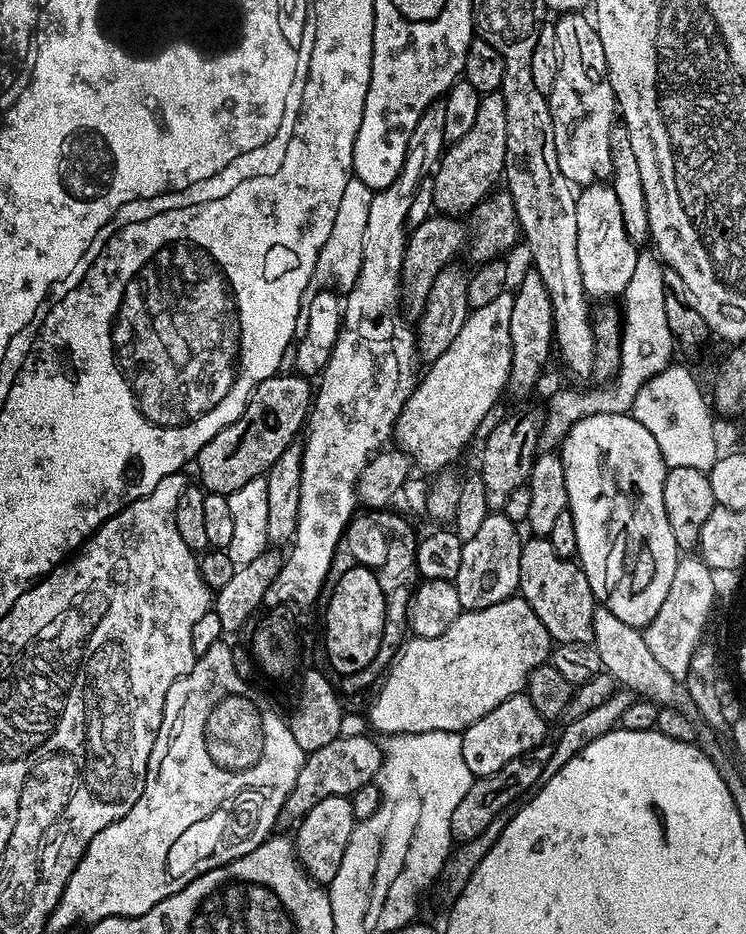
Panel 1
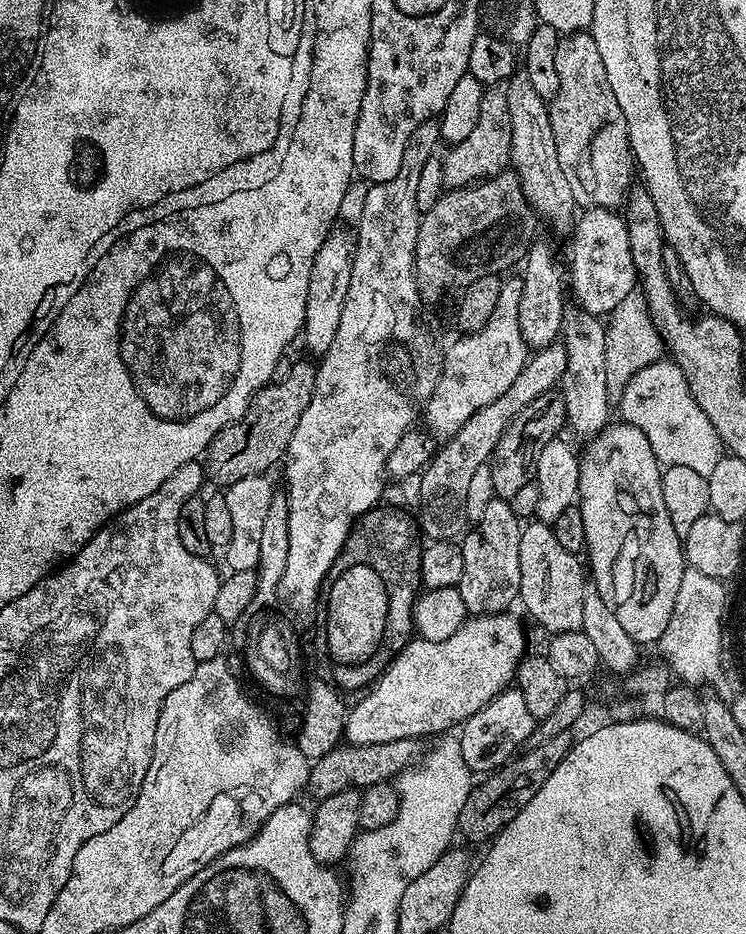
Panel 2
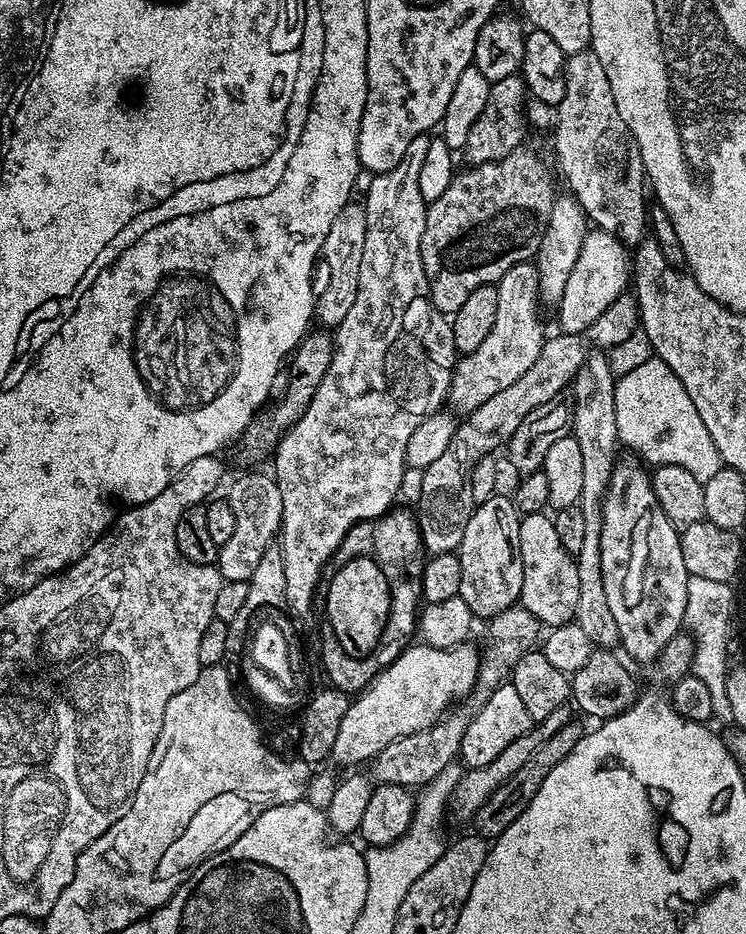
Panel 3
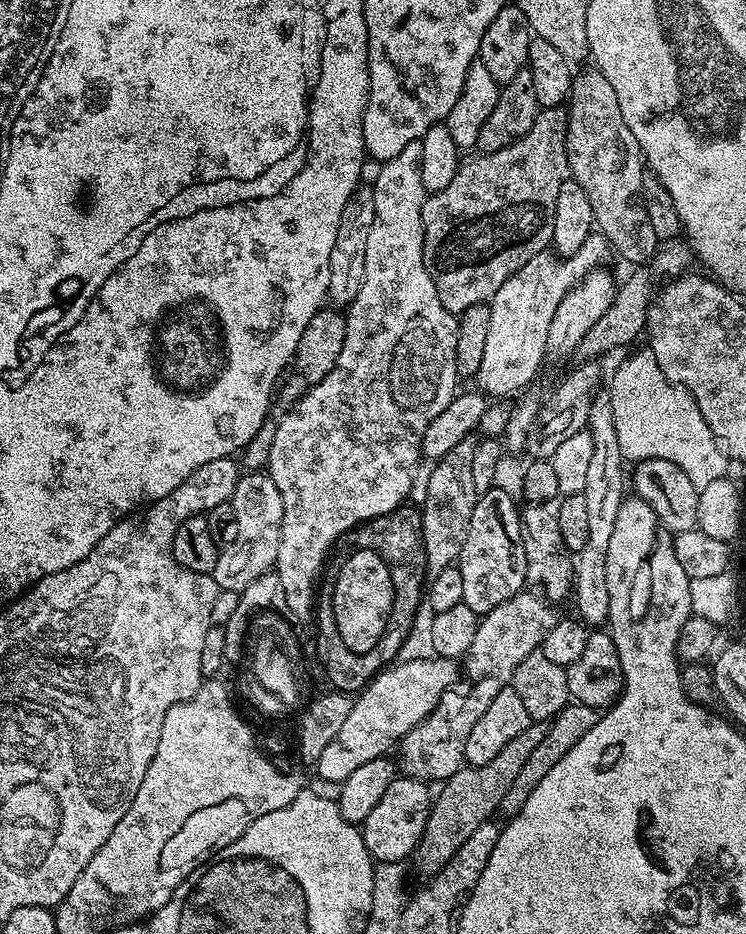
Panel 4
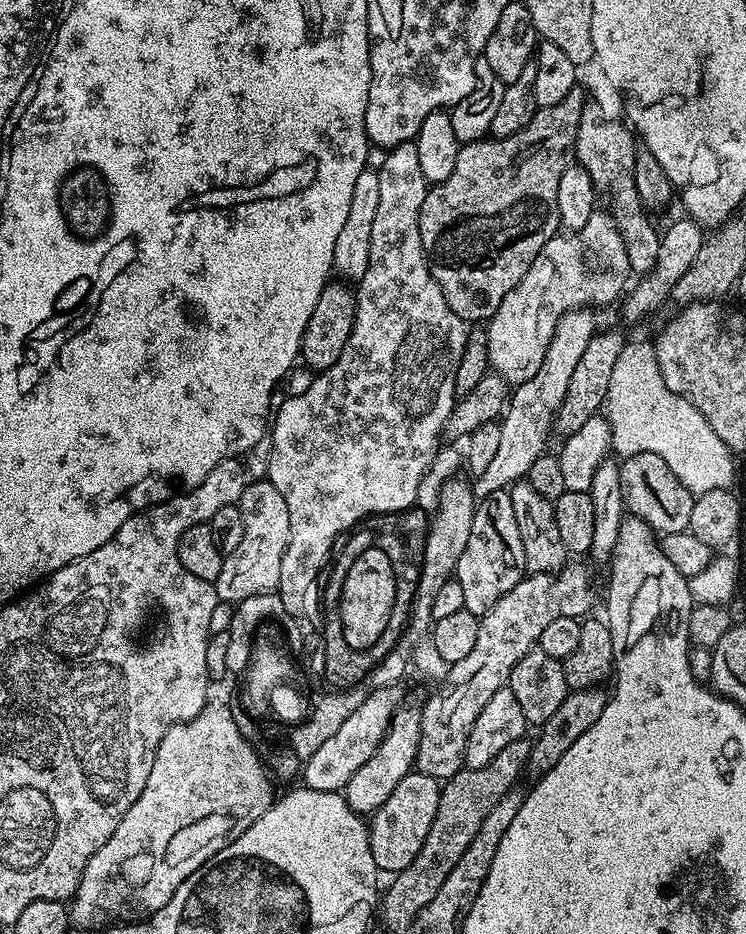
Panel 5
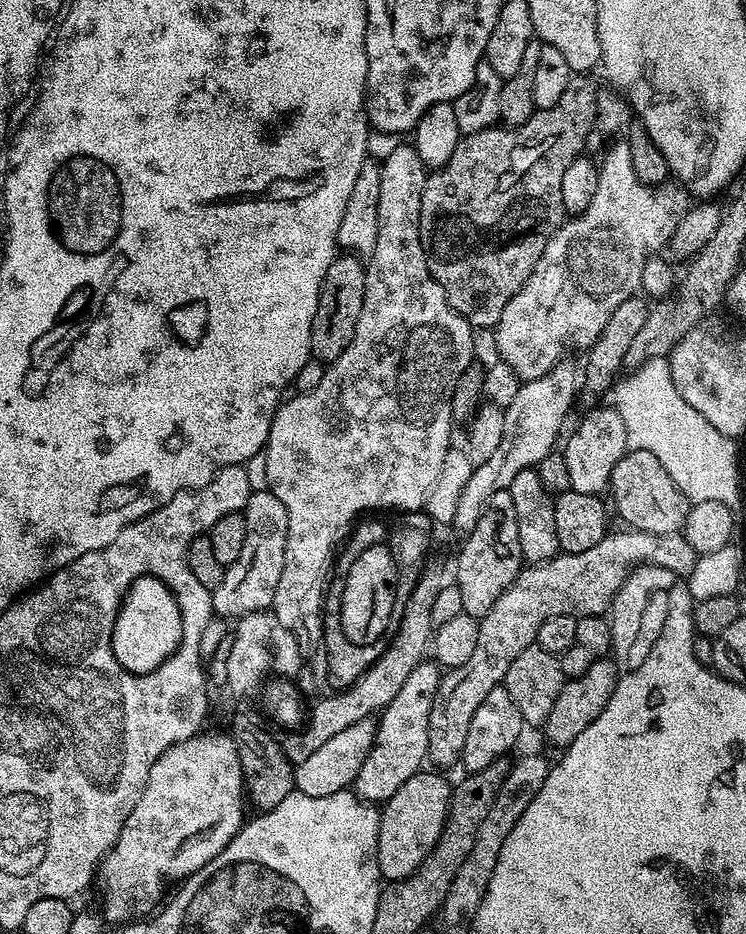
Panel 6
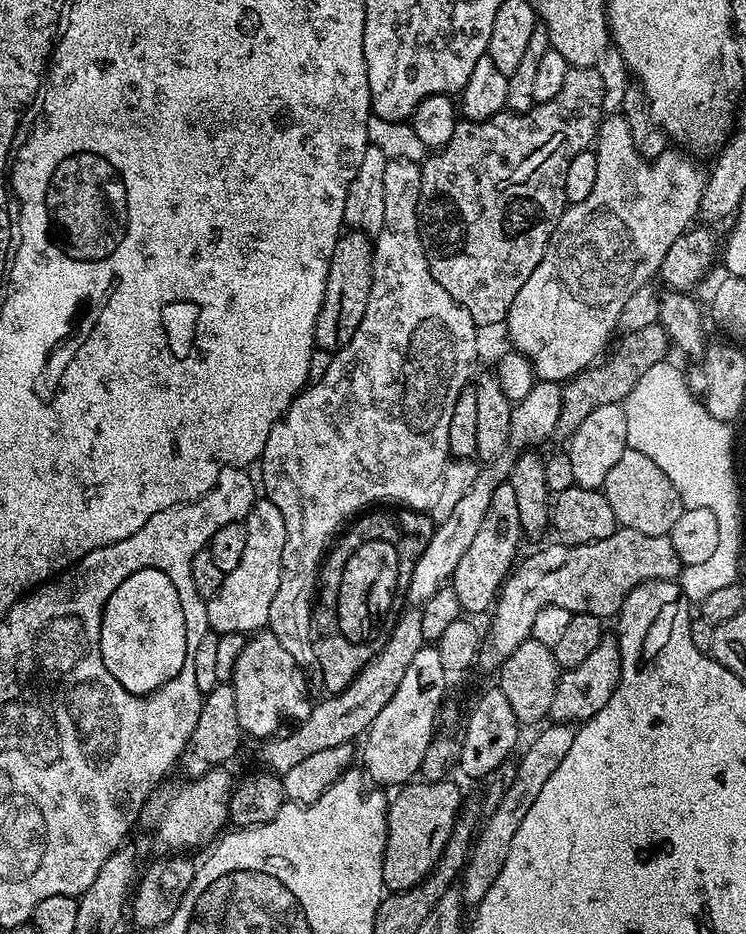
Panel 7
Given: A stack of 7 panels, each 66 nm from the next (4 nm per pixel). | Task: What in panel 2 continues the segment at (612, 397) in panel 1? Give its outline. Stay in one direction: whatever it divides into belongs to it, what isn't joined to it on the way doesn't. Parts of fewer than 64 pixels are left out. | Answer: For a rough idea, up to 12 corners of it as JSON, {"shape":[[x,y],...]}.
{"shape":[[635,288],[608,315],[607,392],[618,396],[665,347]]}

